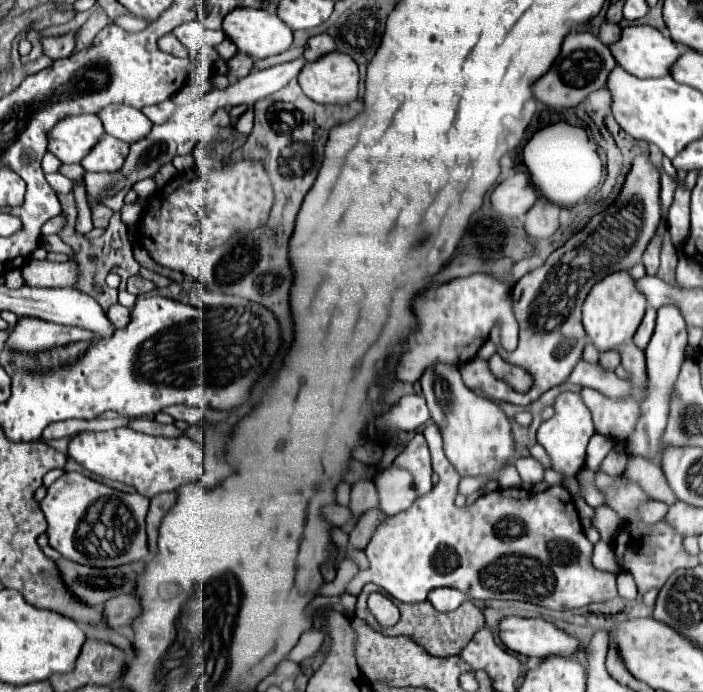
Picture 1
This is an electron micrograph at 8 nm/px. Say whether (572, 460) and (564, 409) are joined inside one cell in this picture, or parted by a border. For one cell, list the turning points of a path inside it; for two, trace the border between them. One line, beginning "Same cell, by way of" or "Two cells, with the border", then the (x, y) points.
Same cell, by way of (561, 435)

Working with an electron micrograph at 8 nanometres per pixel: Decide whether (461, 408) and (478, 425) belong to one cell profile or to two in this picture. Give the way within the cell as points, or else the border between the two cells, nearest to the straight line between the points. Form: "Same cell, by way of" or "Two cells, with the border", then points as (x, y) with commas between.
Same cell, by way of (473, 410)

